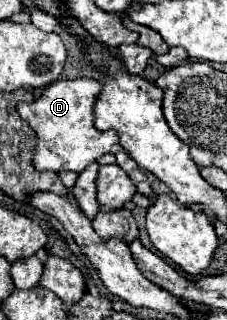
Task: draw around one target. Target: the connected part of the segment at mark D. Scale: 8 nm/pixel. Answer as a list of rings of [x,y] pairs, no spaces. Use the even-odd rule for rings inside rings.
[[[74,79],[74,81],[56,81],[52,85],[48,85],[42,95],[32,101],[32,103],[20,103],[16,105],[18,115],[34,129],[36,133],[36,149],[32,155],[32,165],[38,171],[82,171],[86,165],[90,165],[92,161],[96,161],[98,157],[110,153],[116,145],[118,145],[118,135],[116,131],[98,131],[94,127],[94,103],[96,103],[96,95],[100,93],[102,83],[94,81],[94,79]]]

